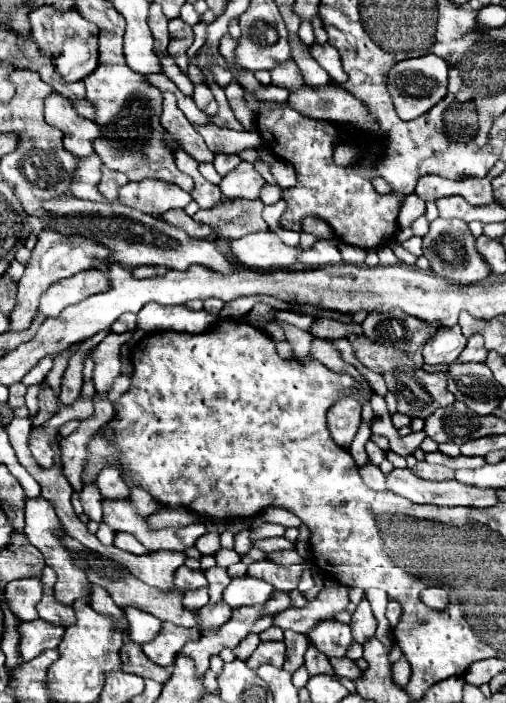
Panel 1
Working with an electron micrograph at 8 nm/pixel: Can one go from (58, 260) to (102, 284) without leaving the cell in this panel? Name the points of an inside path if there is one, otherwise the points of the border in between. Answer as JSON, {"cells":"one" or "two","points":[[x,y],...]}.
{"cells":"two","points":[[38,312],[42,295],[54,283],[72,277],[72,275],[76,275],[80,271],[88,269],[104,270]]}

